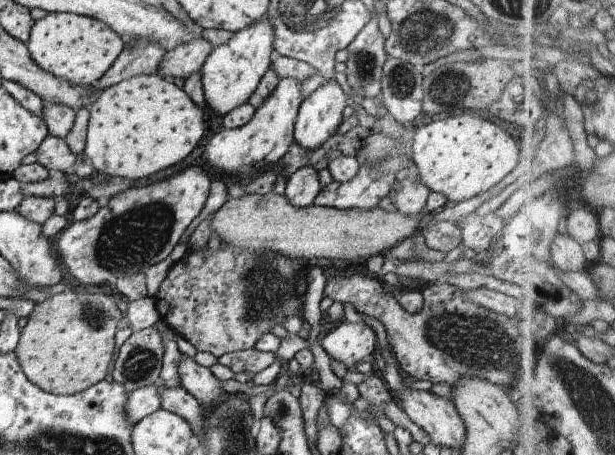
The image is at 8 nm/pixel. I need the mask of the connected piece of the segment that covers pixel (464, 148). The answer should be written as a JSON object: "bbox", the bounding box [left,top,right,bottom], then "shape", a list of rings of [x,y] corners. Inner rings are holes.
{"bbox":[410,111,525,204],"shape":[[[469,111],[457,112],[455,116],[449,116],[437,122],[423,125],[413,130],[410,154],[420,181],[433,192],[441,192],[447,198],[449,204],[473,198],[481,192],[487,192],[496,184],[499,184],[518,165],[525,145],[514,130],[507,127],[499,127],[489,120],[469,114]]]}

